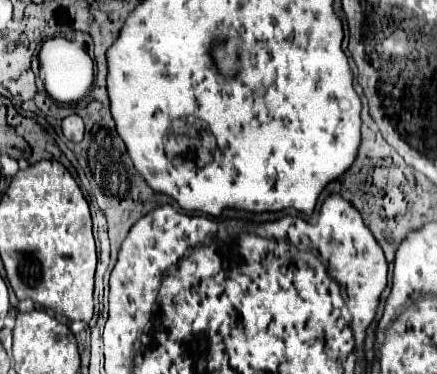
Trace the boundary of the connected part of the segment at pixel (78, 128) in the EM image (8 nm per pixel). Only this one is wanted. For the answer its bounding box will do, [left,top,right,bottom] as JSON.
[63,115,85,143]

